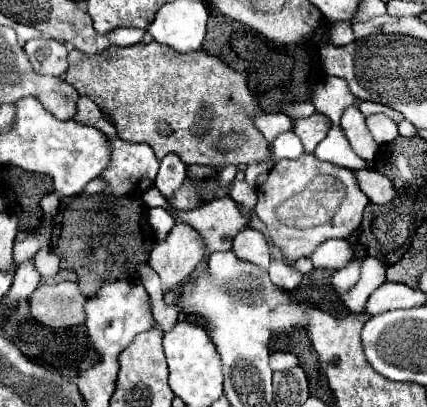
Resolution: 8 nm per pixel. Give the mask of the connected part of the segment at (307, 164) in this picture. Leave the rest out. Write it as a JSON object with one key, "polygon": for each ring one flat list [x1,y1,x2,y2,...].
{"polygon":[[303,154,297,160,279,160,269,170,267,180,257,186,255,214,267,226,273,246,293,264,299,258,309,258,329,238,347,238,361,224,367,204,369,200,359,190,351,170]]}

